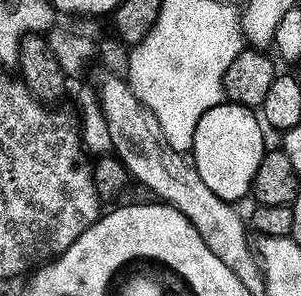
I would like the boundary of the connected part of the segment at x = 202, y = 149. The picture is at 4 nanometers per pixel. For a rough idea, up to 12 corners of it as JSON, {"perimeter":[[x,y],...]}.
{"perimeter":[[246,105],[201,115],[189,157],[223,201],[250,194],[264,122]]}

